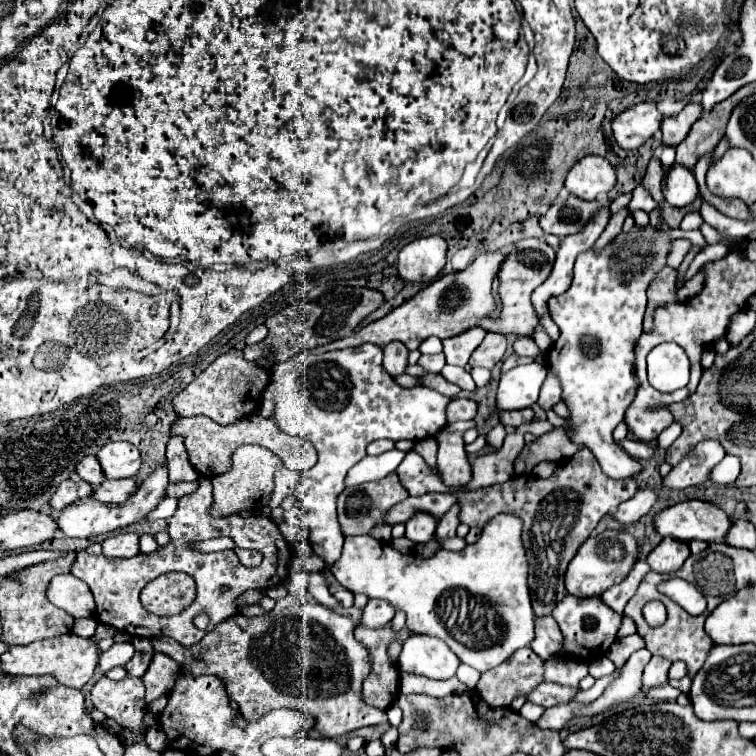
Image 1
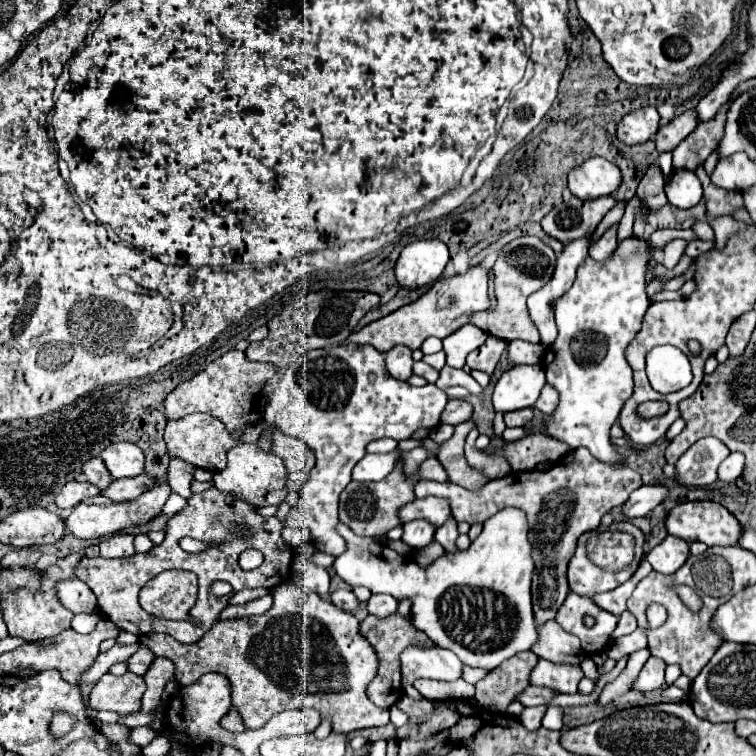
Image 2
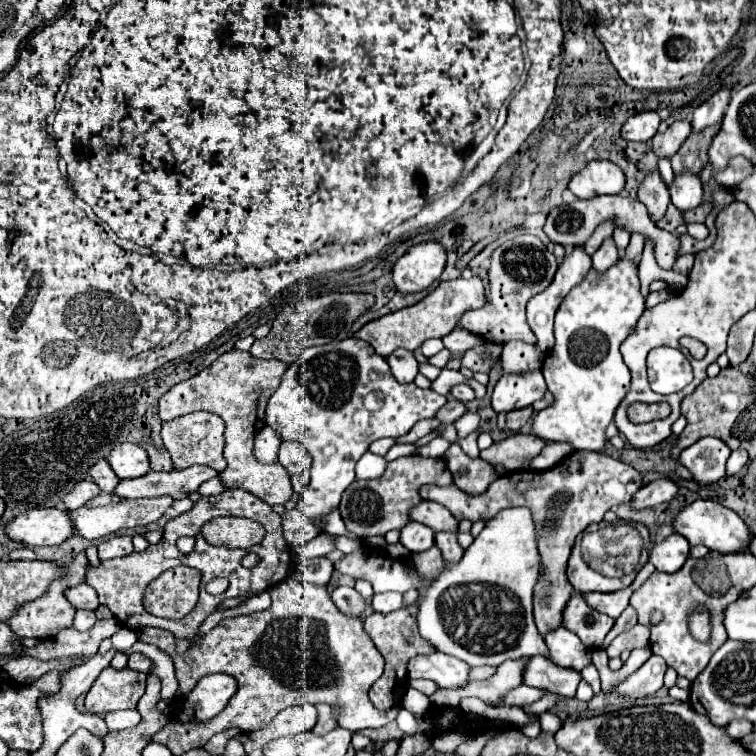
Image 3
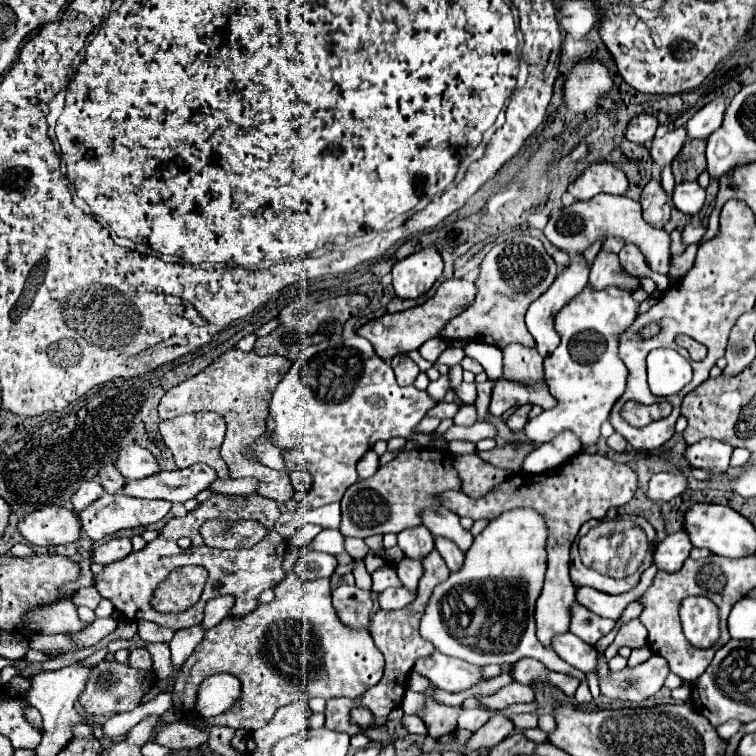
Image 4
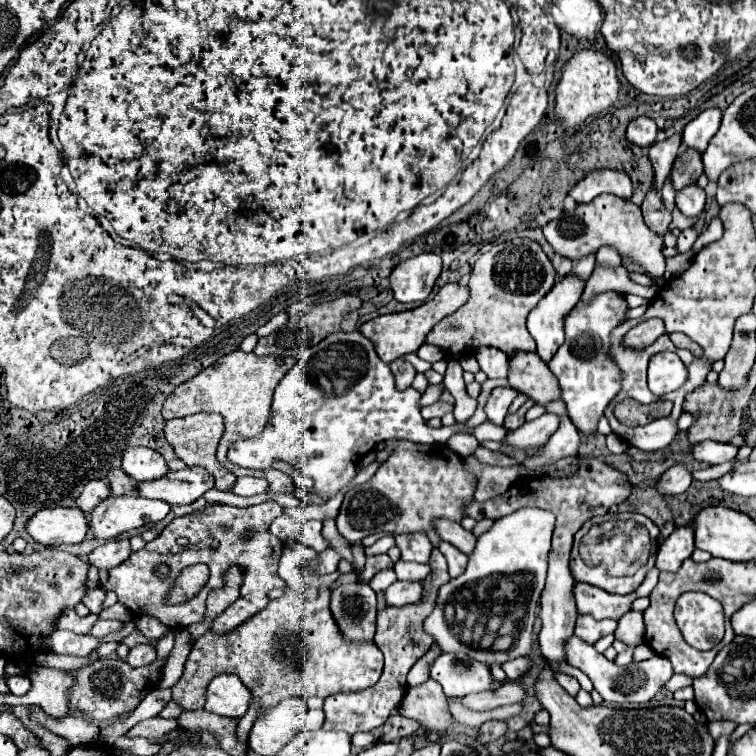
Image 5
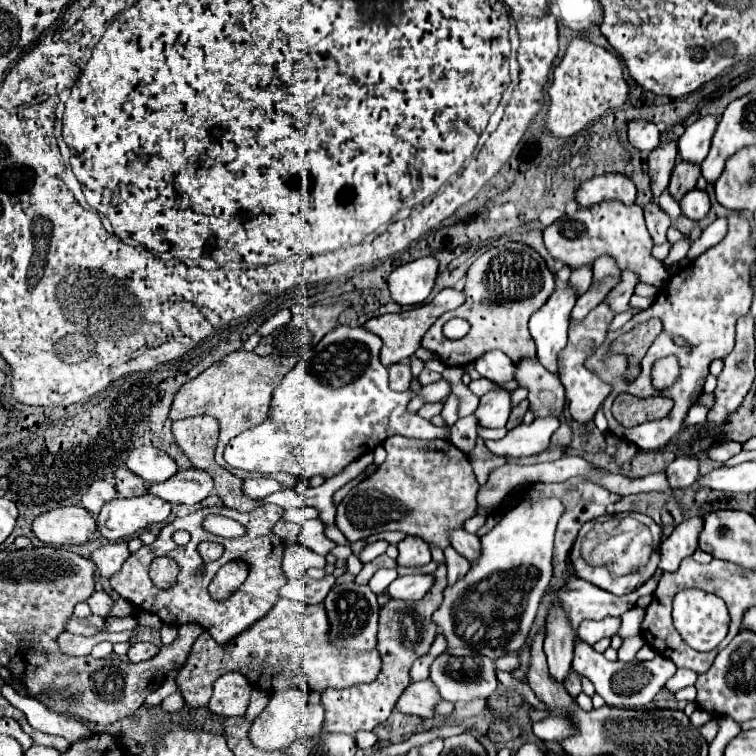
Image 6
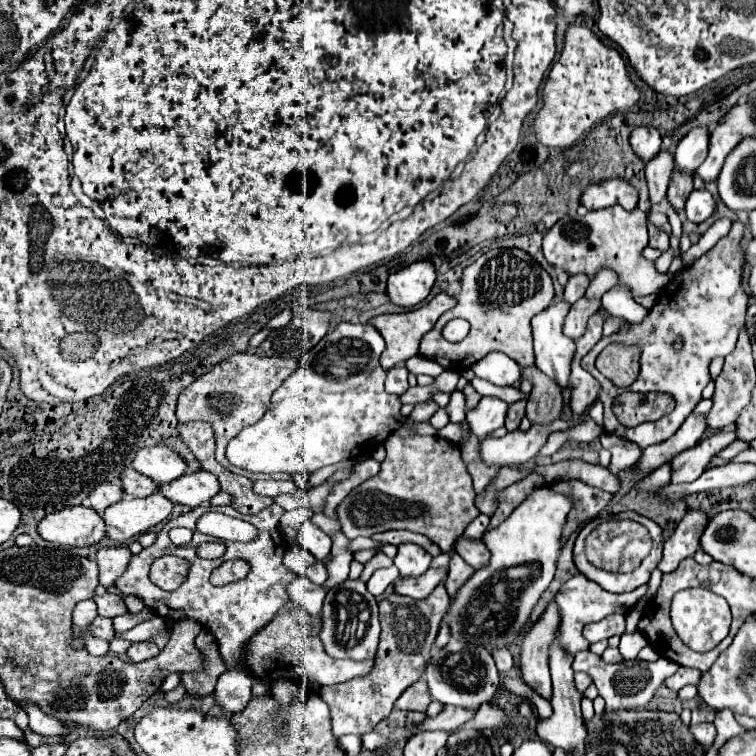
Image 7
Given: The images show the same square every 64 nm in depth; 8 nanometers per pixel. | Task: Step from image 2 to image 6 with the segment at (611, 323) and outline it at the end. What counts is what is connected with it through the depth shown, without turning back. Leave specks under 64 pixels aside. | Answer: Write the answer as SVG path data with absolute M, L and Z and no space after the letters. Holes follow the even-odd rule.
M600 302L594 310L588 312L588 316L582 322L574 322L570 320L570 330L568 330L568 344L566 348L560 352L558 356L558 378L566 388L566 398L568 398L568 410L570 416L580 422L580 424L588 424L594 420L598 408L604 404L604 400L608 398L608 394L612 392L612 386L606 384L596 372L584 368L584 360L588 356L592 356L596 352L596 348L600 348L604 344L604 338L608 334L610 322L616 314L610 310L610 306L606 302ZM554 416L536 418L532 424L520 424L508 430L502 440L486 440L486 448L504 458L532 456L548 448L550 436L558 430L558 426L560 422Z

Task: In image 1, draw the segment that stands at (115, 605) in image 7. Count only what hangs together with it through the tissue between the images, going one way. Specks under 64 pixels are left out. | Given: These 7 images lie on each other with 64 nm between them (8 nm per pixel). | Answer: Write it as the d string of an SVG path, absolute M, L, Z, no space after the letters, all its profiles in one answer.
M72 574L54 576L48 584L46 598L74 618L86 618L94 612L94 600L88 584Z

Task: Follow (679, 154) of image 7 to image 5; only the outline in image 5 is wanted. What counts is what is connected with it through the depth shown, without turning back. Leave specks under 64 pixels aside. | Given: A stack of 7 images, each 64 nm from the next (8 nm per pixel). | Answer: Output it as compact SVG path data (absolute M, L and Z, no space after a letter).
M708 108L700 112L694 120L690 120L684 128L684 148L696 148L698 152L704 152L708 148L708 140L718 132L722 120L720 108Z

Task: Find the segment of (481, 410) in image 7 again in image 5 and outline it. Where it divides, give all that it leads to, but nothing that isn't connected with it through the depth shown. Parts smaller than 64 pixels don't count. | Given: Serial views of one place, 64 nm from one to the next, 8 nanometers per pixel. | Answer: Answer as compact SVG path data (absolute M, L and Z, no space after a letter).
M506 386L506 388L494 388L490 398L488 398L488 404L486 404L486 414L488 414L488 420L494 422L494 424L504 424L504 418L506 418L506 412L512 404L512 400L518 396L518 390Z

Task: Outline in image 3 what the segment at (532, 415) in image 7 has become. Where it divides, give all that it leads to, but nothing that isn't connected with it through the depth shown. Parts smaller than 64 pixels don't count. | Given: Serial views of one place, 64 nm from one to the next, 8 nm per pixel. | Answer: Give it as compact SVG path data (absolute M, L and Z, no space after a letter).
M512 340L504 344L502 368L504 372L526 372L542 366L542 352L536 344Z

